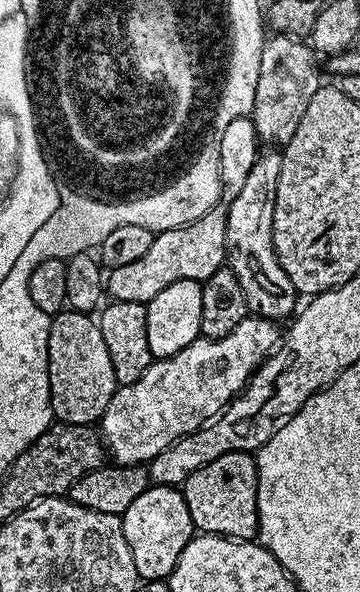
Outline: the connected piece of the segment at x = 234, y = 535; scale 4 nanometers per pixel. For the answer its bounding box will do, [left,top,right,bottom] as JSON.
[182,452,258,540]

